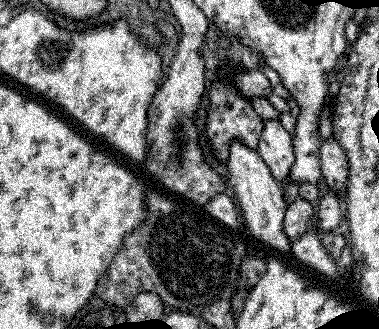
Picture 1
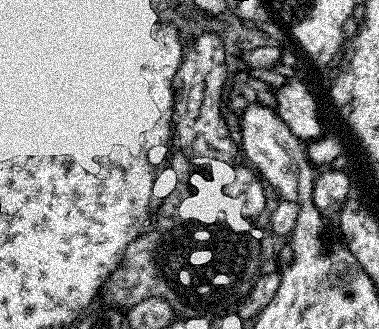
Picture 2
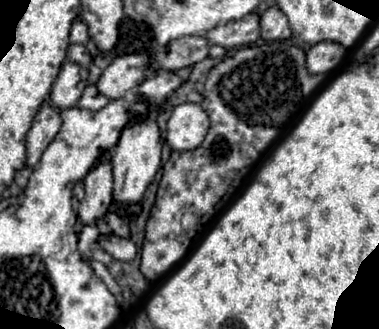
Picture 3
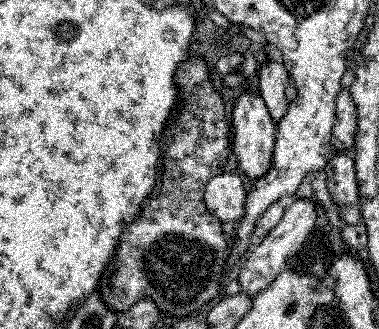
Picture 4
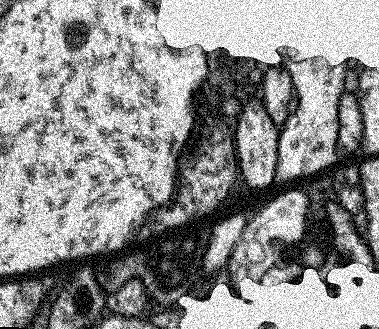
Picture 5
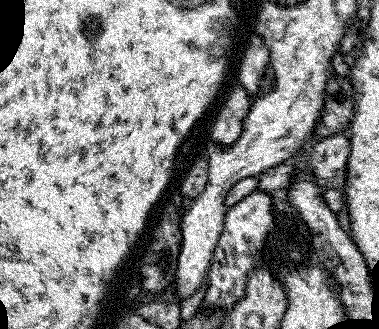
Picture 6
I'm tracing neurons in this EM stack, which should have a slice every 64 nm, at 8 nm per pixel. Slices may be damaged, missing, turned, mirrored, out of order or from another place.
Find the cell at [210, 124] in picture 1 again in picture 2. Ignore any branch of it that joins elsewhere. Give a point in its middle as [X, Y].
[247, 91]

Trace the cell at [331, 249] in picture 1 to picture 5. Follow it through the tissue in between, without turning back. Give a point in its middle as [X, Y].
[353, 199]

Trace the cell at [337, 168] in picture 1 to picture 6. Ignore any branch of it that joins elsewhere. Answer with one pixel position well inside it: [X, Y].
[337, 118]

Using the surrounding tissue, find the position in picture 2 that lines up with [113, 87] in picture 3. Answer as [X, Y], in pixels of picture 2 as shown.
[328, 186]

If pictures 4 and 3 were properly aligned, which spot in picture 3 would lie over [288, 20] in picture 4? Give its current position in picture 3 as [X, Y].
[51, 261]

